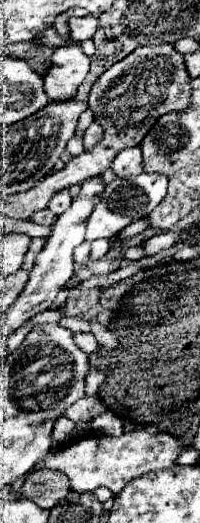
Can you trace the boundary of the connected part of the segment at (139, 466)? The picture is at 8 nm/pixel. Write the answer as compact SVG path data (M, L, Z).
M140 425L134 433L122 433L120 437L106 437L106 435L90 435L86 439L74 441L66 447L62 447L56 455L48 455L42 459L36 467L38 469L58 469L68 475L72 491L94 491L96 487L108 487L114 495L126 487L126 483L158 469L166 469L176 463L178 455L182 453L182 443L168 435L158 433L156 437L146 431L144 425Z

